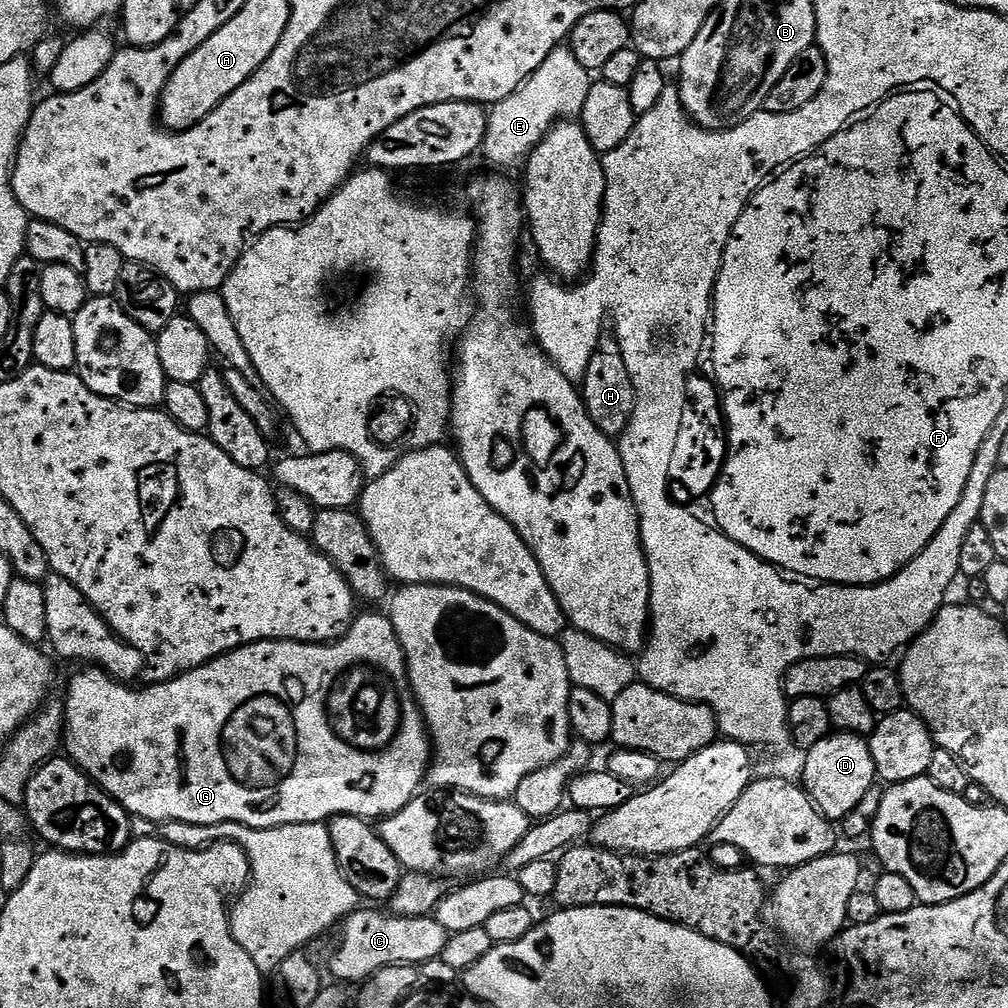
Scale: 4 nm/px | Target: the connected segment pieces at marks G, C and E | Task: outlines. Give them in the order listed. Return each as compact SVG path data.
M364 610L353 619L347 632L338 640L327 644L303 644L293 640L259 640L257 644L244 644L241 648L236 648L233 652L225 652L217 660L211 660L209 664L204 664L201 668L195 668L189 672L182 672L178 676L173 676L170 680L165 680L159 684L148 684L141 692L135 692L135 687L119 680L113 680L107 672L101 672L95 666L85 667L68 684L68 705L63 705L62 715L64 717L64 731L62 733L62 744L66 749L67 759L71 760L76 767L82 769L91 780L95 780L98 787L108 796L113 796L120 803L129 816L138 820L149 820L155 824L169 824L170 822L186 822L187 824L201 824L210 826L211 824L241 824L247 828L277 828L287 824L323 824L332 819L333 816L363 816L365 818L383 818L392 816L398 810L402 810L421 791L420 783L425 783L428 774L428 765L432 759L432 746L428 729L424 726L424 715L420 712L420 705L416 703L416 697L412 695L412 687L408 685L408 664L404 661L404 651L398 642L398 634L394 630L391 619L384 616L380 610Z
M364 906L353 912L347 920L343 921L339 929L340 945L332 956L332 972L338 979L363 982L378 970L395 964L423 966L427 960L440 959L450 934L435 918L397 916L387 911L386 913L375 912L372 908L375 907Z
M557 46L553 52L546 54L546 62L542 62L534 74L527 76L510 98L502 98L491 105L482 156L500 168L523 165L553 124L579 117L582 106L586 106L586 94L590 94L594 83L593 77L588 76L591 76L589 69L578 62L571 47Z

